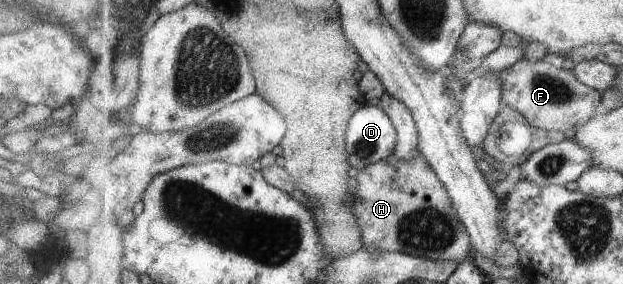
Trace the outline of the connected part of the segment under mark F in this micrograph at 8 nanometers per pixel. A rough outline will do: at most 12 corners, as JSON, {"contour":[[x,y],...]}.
{"contour":[[549,59],[500,71],[504,104],[566,133],[597,115],[601,91]]}

